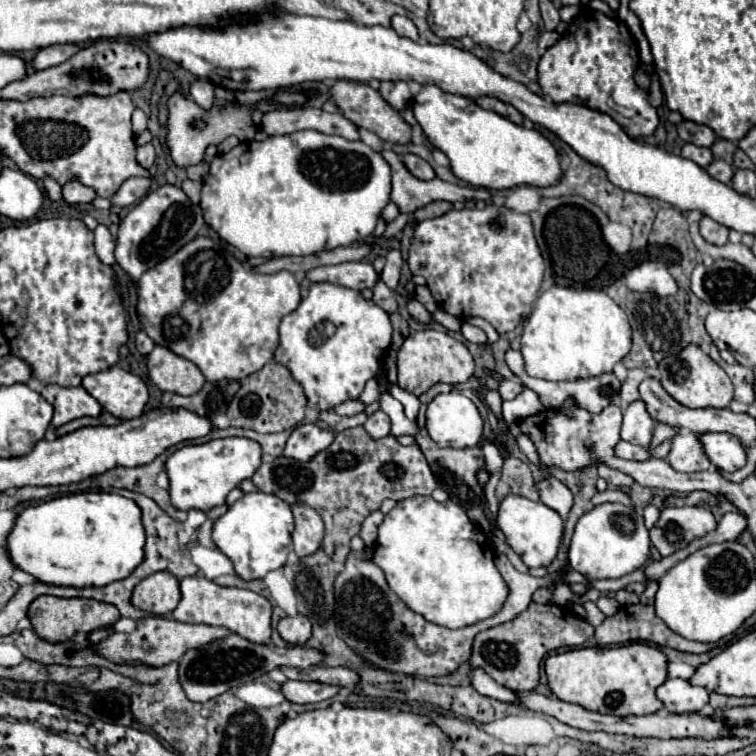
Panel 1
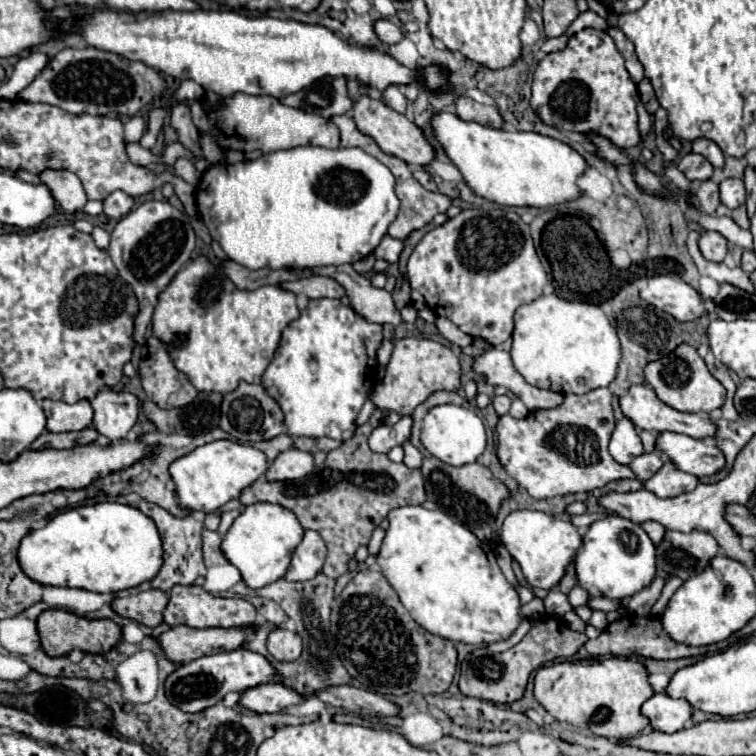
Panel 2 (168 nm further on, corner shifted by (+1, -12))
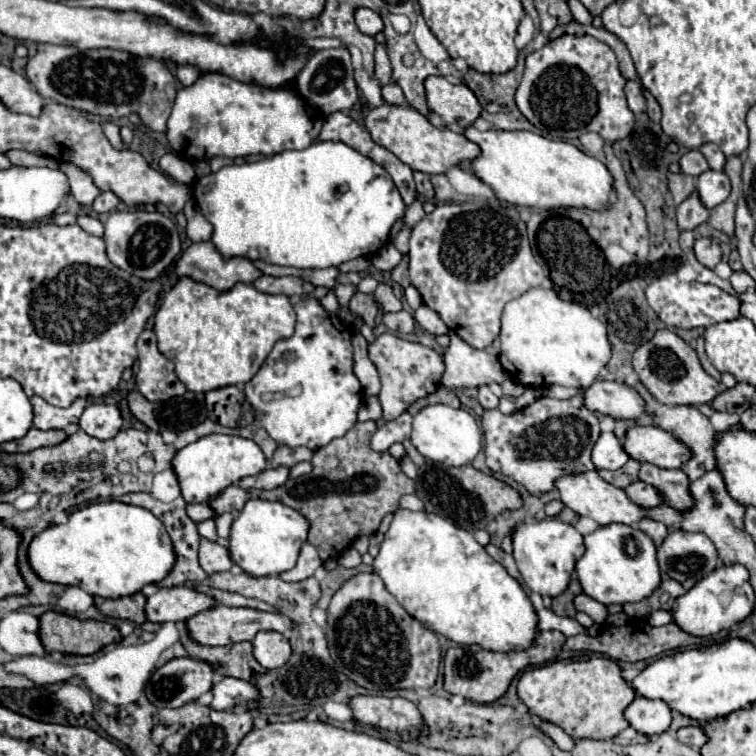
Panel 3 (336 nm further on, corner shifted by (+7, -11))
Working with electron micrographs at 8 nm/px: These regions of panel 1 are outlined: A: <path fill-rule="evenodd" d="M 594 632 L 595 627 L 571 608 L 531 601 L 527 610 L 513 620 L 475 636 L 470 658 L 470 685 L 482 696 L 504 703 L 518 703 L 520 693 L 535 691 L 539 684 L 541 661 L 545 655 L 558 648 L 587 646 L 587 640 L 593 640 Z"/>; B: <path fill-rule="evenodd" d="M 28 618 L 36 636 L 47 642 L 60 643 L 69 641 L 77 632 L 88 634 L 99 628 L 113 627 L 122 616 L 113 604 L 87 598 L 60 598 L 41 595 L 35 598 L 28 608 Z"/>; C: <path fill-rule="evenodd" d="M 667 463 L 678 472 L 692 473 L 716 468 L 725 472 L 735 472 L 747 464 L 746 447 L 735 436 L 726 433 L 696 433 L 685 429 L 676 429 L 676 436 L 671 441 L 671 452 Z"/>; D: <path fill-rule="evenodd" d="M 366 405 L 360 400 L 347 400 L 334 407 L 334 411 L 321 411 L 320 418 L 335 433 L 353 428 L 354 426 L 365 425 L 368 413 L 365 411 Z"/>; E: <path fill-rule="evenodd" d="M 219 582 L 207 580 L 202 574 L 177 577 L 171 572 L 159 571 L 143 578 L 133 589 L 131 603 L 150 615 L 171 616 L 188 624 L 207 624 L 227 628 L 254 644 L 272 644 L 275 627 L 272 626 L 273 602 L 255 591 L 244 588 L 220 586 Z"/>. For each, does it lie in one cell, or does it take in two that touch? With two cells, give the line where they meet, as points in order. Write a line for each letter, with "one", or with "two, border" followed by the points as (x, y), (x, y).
A: two, border (471, 667), (480, 667), (496, 682), (518, 694)
B: one
C: two, border (702, 433), (700, 441), (704, 453), (713, 467)
D: two, border (364, 411), (349, 416), (339, 415), (334, 412)
E: two, border (181, 578), (179, 580), (180, 599), (172, 610), (171, 615)

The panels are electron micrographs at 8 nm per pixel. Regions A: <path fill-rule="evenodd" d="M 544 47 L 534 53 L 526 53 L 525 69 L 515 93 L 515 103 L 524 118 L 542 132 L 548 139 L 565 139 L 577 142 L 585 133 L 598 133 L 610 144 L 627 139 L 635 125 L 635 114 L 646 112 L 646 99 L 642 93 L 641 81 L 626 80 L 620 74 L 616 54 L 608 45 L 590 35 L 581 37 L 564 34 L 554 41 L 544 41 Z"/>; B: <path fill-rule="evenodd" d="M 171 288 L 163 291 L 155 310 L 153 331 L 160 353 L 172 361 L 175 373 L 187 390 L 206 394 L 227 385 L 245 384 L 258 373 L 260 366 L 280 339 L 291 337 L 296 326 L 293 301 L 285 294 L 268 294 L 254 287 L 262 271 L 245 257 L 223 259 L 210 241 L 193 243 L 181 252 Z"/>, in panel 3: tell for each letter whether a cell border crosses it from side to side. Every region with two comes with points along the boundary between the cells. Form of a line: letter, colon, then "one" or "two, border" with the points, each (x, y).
A: two, border (627, 80), (623, 91), (627, 106), (635, 113)
B: two, border (176, 278), (187, 275), (205, 282), (217, 290), (227, 290), (236, 282), (252, 284)

